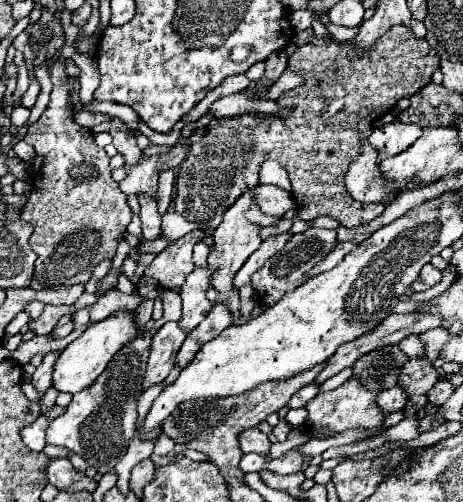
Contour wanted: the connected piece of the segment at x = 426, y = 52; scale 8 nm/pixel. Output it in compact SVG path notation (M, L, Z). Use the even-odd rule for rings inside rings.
M395 26L371 52L359 52L355 44L349 42L335 42L331 36L313 38L311 42L299 46L291 56L287 68L293 72L303 72L307 82L299 84L285 96L279 96L281 112L279 116L263 116L263 114L243 114L233 118L213 118L207 124L205 136L189 146L187 158L179 168L175 168L175 210L187 221L201 222L209 220L215 215L222 215L235 200L245 192L259 184L259 170L265 160L277 160L287 170L293 187L295 210L301 220L315 220L319 216L331 216L339 220L345 228L357 228L361 224L371 222L373 218L381 216L385 206L365 206L351 198L345 188L345 172L349 162L355 154L359 154L359 140L371 128L371 124L381 118L383 114L391 112L395 104L419 92L419 88L431 82L431 74L439 68L439 56L435 48L427 44L427 40L417 40L413 32L405 26Z

